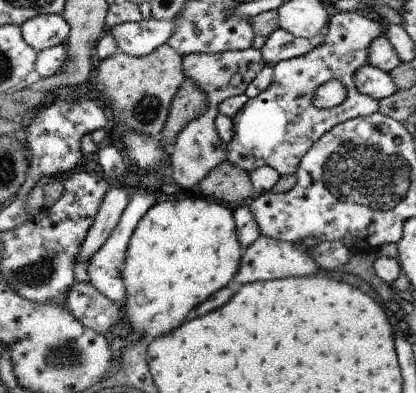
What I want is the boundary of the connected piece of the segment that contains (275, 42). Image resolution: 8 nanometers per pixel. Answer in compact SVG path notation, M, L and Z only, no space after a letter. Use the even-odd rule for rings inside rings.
M279 28L273 32L265 46L260 50L264 62L274 66L283 60L289 60L293 57L300 57L313 50L322 40L325 33L314 36L311 39L296 37L288 30Z

